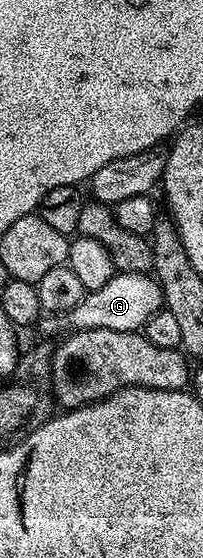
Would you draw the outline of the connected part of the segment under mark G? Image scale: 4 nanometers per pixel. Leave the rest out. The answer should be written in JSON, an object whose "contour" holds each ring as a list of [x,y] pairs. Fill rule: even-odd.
{"contour":[[[117,272],[111,282],[99,286],[99,290],[86,292],[85,296],[70,312],[64,313],[63,320],[69,330],[98,328],[120,332],[141,332],[156,312],[162,311],[161,286],[152,275],[143,272]]]}

